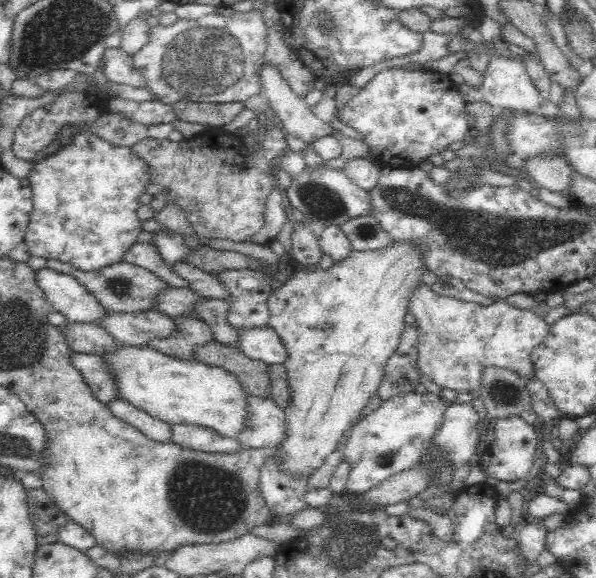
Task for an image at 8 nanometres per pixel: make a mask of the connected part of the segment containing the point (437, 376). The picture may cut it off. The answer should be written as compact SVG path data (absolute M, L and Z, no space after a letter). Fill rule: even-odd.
M421 281L413 291L407 312L415 317L413 324L418 332L417 367L426 377L441 388L457 393L476 394L479 391L481 369L497 365L512 369L521 377L534 375L529 361L531 349L540 345L551 325L531 310L518 309L505 300L487 307L437 295Z

